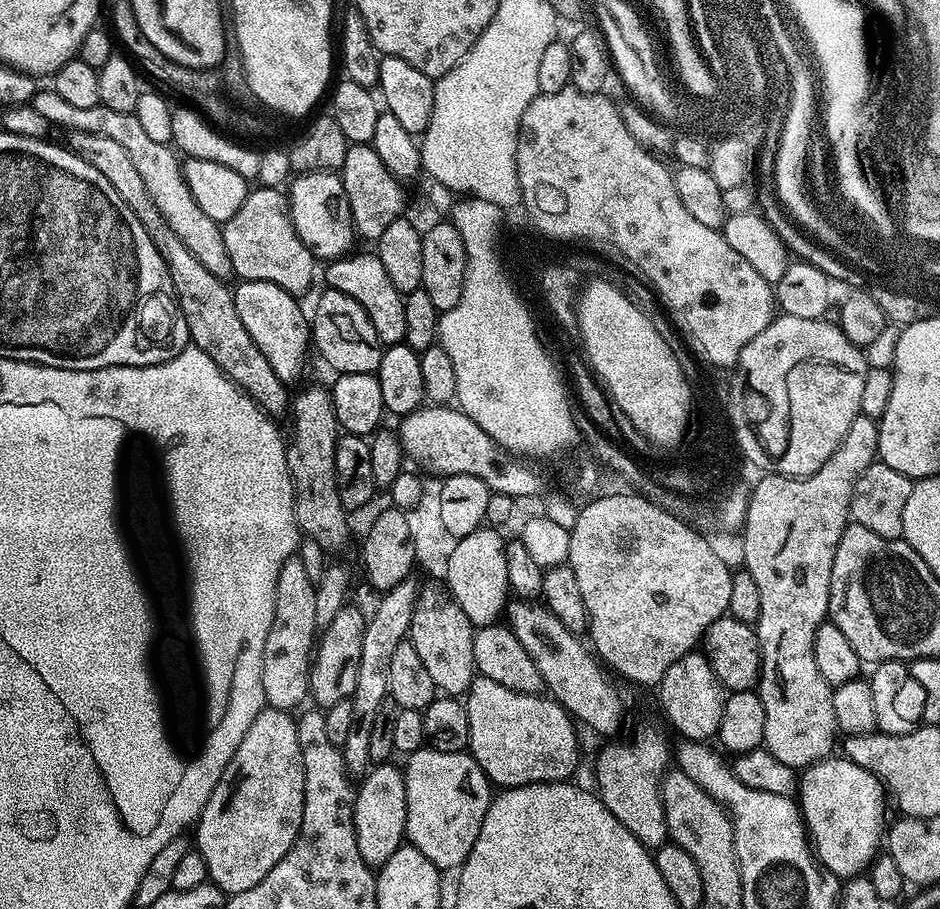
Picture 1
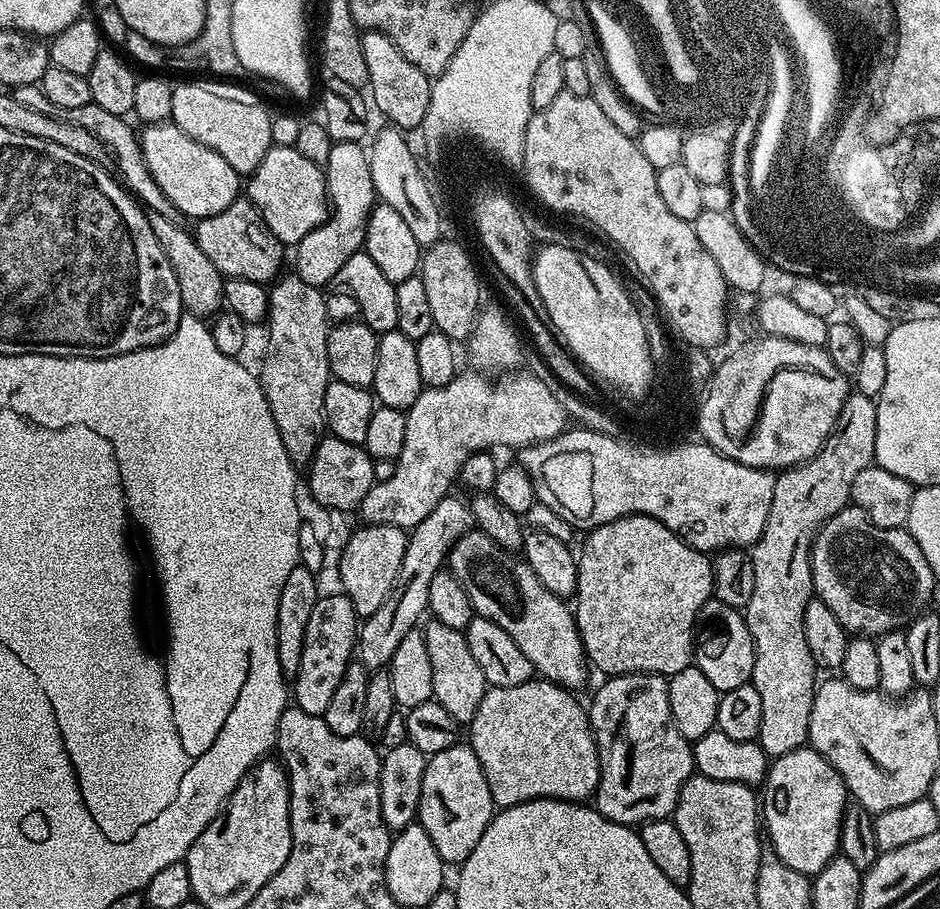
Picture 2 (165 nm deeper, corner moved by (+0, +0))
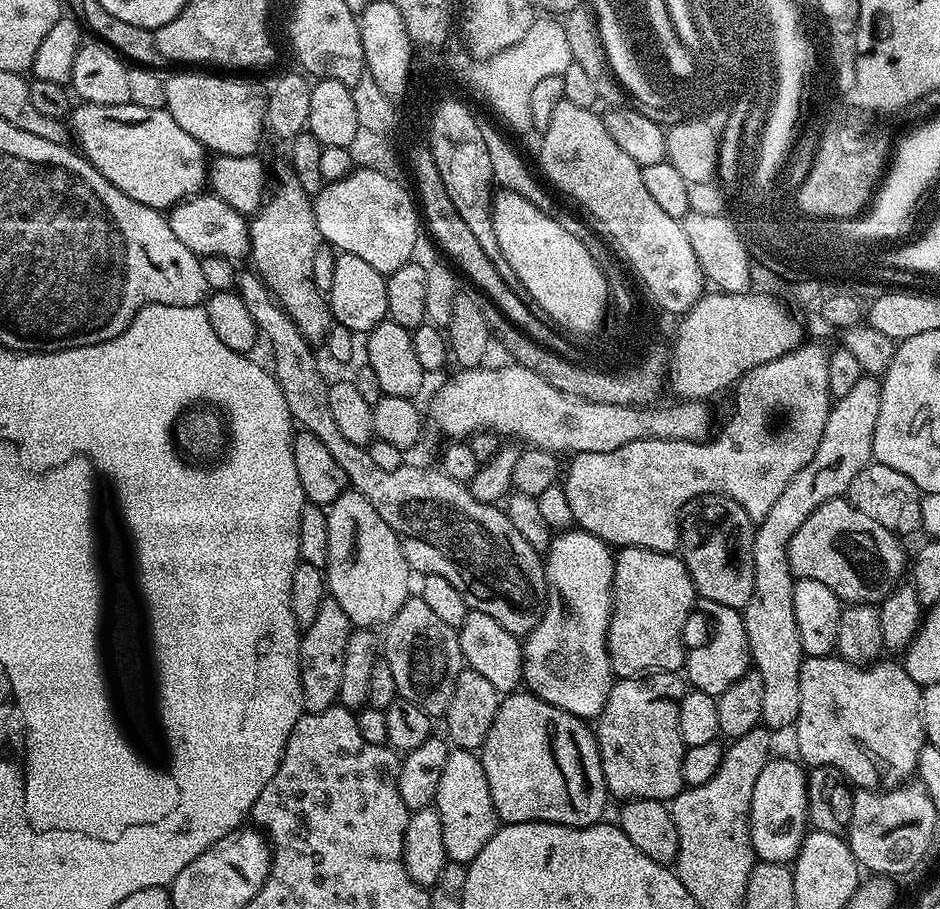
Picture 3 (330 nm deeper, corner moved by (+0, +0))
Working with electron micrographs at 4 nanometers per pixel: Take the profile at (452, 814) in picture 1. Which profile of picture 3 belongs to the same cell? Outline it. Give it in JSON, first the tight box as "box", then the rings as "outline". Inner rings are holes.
{"box":[434,747,498,865],"outline":[[[453,747],[446,758],[446,764],[442,767],[442,774],[438,780],[434,807],[440,815],[442,822],[442,843],[445,846],[445,854],[449,861],[468,865],[490,842],[490,838],[495,834],[498,827],[494,802],[490,798],[490,786],[486,786],[486,770],[482,770],[482,762],[475,751],[467,748]]]}

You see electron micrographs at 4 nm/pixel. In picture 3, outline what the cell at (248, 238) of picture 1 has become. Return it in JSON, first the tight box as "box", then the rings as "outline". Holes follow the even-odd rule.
{"box":[167,194,250,262],"outline":[[[197,194],[189,196],[181,204],[175,204],[173,208],[167,209],[168,225],[174,230],[178,242],[186,246],[198,257],[221,256],[233,262],[240,262],[240,259],[247,257],[250,252],[248,243],[248,225],[245,213],[234,210],[234,206],[226,206],[222,198],[215,194]]]}

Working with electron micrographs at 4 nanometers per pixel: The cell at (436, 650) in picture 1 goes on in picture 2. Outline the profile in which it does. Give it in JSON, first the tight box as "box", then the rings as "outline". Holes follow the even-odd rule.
{"box":[422,618,486,726],"outline":[[[435,618],[429,621],[428,625],[423,625],[422,631],[428,640],[428,653],[434,674],[434,686],[432,687],[434,700],[445,707],[447,713],[452,715],[460,726],[471,725],[486,691],[482,666],[478,666],[474,654],[470,652],[470,646],[461,629],[446,626]]]}

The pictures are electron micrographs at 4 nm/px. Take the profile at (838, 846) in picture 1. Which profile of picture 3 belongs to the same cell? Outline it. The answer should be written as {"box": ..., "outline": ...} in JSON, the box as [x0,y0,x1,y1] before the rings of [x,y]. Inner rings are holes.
{"box":[750,759,810,864],"outline":[[[769,759],[768,764],[762,766],[762,774],[758,774],[758,782],[754,782],[754,794],[750,802],[750,834],[752,848],[763,863],[788,864],[795,861],[810,831],[808,778],[805,769],[795,759],[776,759]]]}

